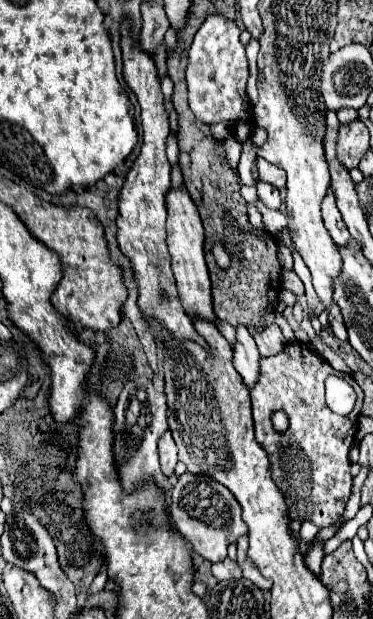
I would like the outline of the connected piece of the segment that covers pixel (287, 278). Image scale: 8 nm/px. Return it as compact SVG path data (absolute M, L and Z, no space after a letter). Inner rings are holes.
M294 270L282 272L282 288L294 292L296 296L302 296L302 294L304 294L304 284L302 284L302 280L296 276Z

